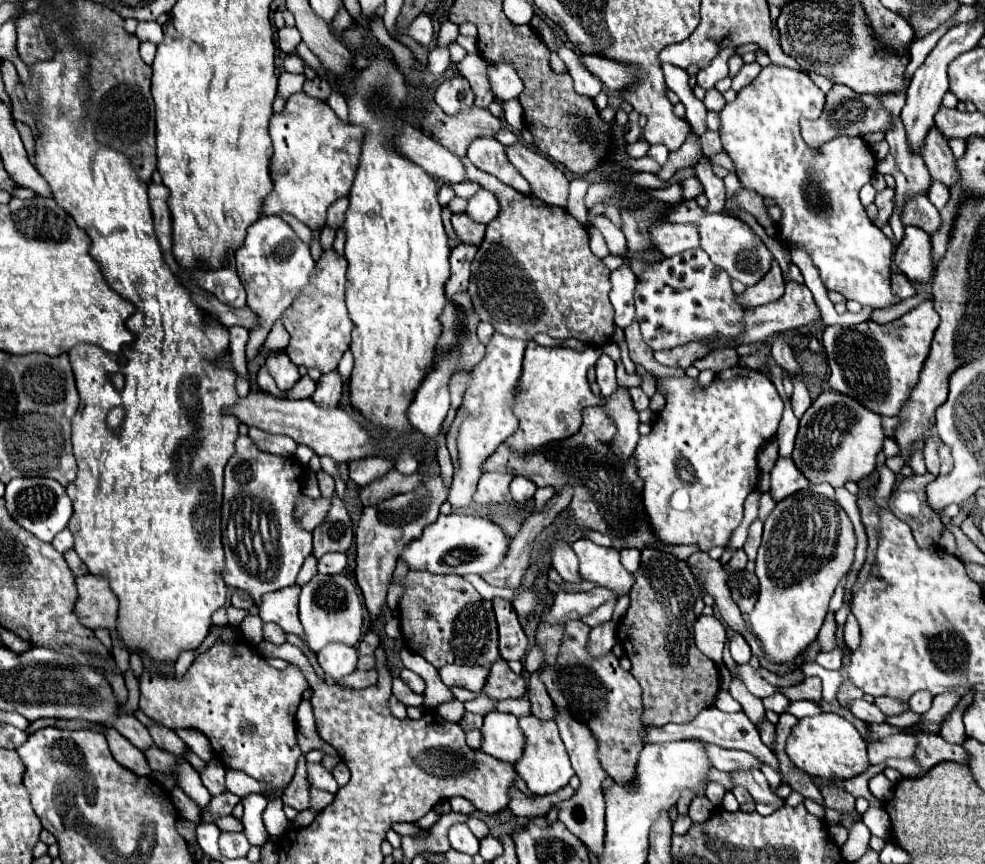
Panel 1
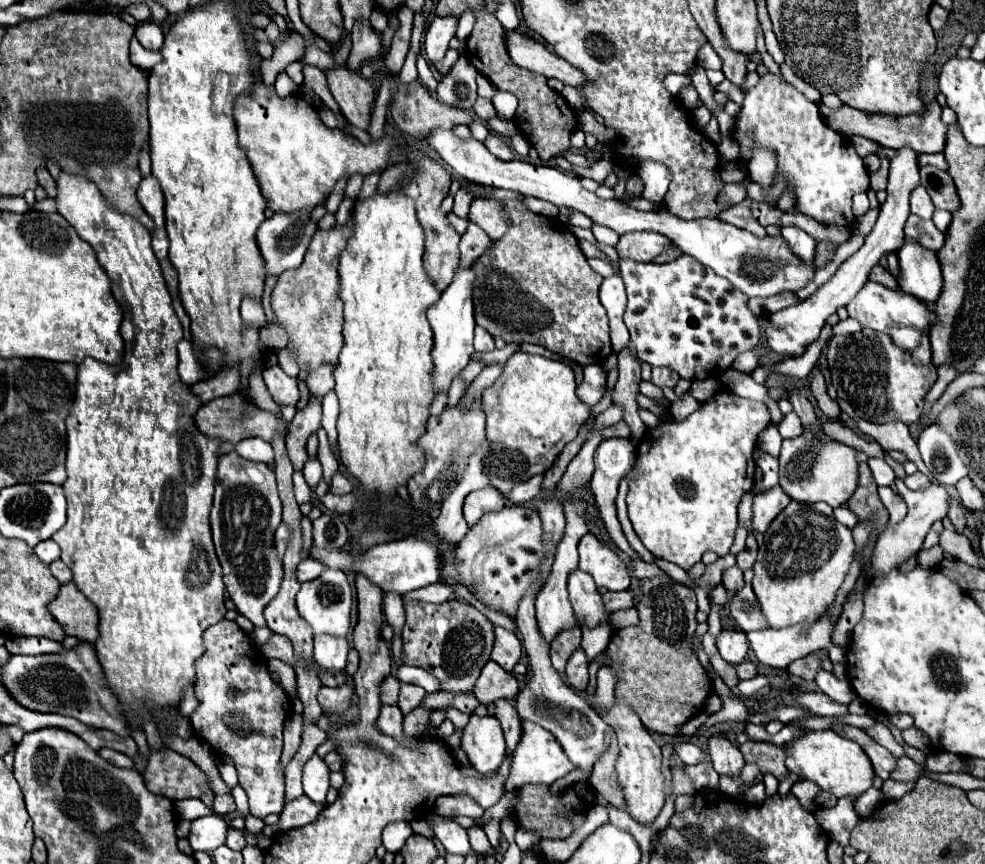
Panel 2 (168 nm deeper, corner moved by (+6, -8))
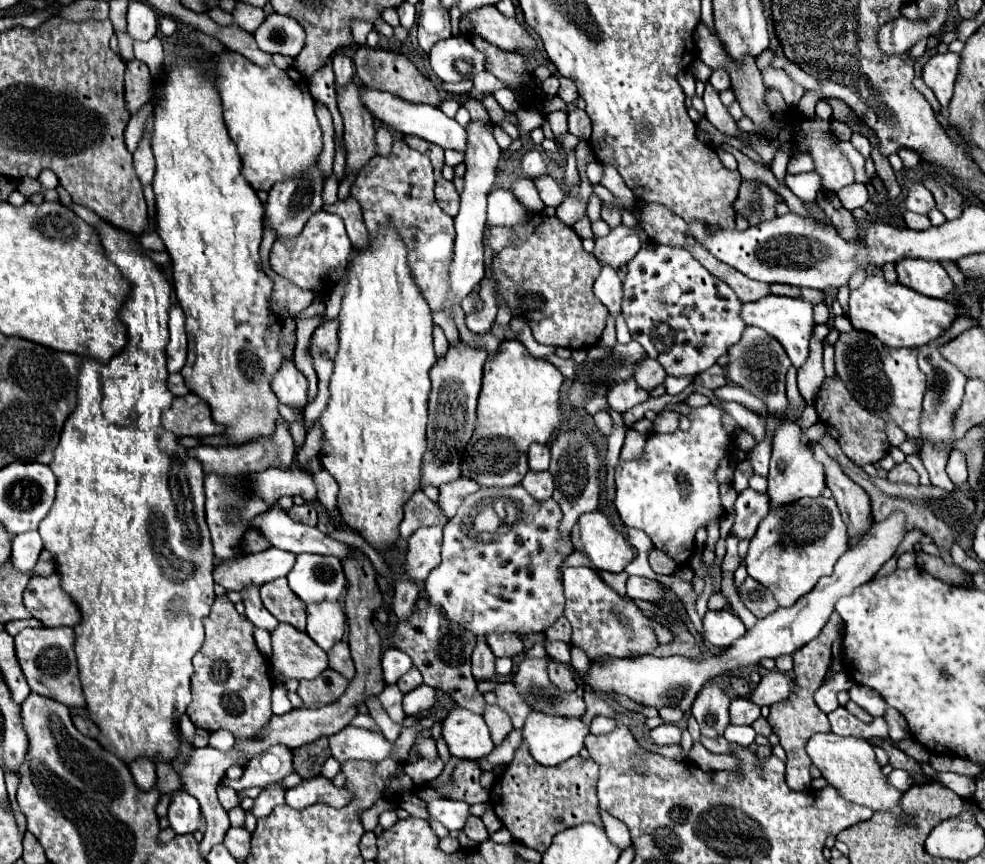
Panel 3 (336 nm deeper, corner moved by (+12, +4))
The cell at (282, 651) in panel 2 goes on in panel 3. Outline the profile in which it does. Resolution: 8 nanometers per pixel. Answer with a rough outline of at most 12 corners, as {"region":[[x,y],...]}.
{"region":[[280,623],[272,665],[294,679],[314,679],[326,653],[304,633]]}

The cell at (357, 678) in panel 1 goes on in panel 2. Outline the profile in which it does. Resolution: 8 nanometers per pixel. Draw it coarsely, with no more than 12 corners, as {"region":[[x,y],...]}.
{"region":[[350,685],[322,687],[318,701],[324,711],[344,715],[352,703]]}

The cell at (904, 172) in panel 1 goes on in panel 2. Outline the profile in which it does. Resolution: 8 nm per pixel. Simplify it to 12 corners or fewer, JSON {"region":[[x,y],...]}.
{"region":[[922,185],[910,193],[910,211],[930,219],[934,203]]}

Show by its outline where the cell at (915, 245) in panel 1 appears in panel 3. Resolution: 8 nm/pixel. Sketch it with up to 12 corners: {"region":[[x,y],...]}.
{"region":[[904,259],[898,283],[944,299],[954,283],[940,263]]}

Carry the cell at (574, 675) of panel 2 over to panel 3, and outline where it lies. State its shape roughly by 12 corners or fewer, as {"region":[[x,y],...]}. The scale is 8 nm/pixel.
{"region":[[552,659],[548,677],[558,689],[576,691],[570,665]]}

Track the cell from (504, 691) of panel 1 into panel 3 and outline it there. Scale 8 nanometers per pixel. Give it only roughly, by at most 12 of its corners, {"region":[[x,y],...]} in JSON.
{"region":[[484,639],[472,651],[472,675],[496,675],[494,653]]}

